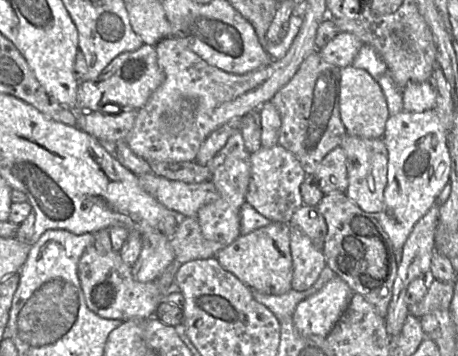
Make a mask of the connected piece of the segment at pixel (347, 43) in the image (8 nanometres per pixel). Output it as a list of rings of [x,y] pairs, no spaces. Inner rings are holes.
[[[338,32],[326,46],[317,49],[317,51],[324,61],[343,68],[352,65],[363,45],[355,35],[348,32]]]

